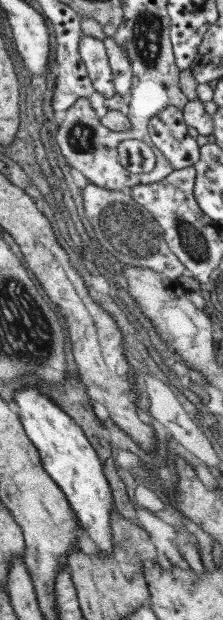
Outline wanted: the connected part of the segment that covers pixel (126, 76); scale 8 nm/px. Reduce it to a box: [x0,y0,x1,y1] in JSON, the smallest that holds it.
[103,37,133,98]

